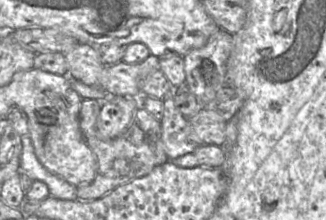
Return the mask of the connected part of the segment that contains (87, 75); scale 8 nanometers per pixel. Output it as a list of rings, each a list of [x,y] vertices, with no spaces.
[[[78,43],[65,53],[68,76],[88,86],[98,86],[105,65],[94,46]]]

